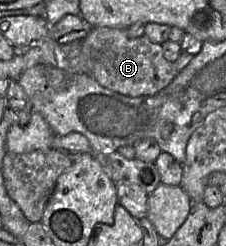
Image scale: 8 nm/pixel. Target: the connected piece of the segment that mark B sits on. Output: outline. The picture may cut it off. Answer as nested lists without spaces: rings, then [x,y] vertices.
[[[94,27],[81,40],[84,74],[88,74],[103,87],[130,97],[154,95],[169,85],[179,71],[163,54],[161,44],[143,35],[130,38],[126,29]]]

